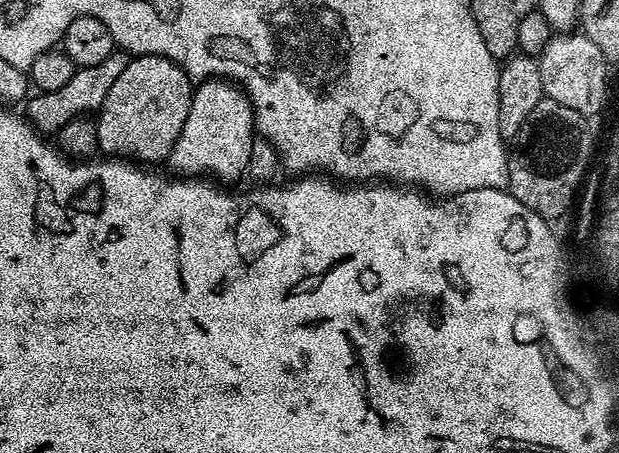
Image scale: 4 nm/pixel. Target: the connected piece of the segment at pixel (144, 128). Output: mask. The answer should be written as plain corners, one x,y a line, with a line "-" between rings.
136,56
128,59
125,70
121,70
117,82
113,82
109,94
105,94
105,102
97,113
95,125
99,152
111,158
126,158
132,162
146,162
151,166
158,165
155,164
158,160
170,161
171,151
177,142
177,134
181,134
181,126
185,126
185,118
189,118
192,91
191,77
187,75
185,69
174,64
169,58

